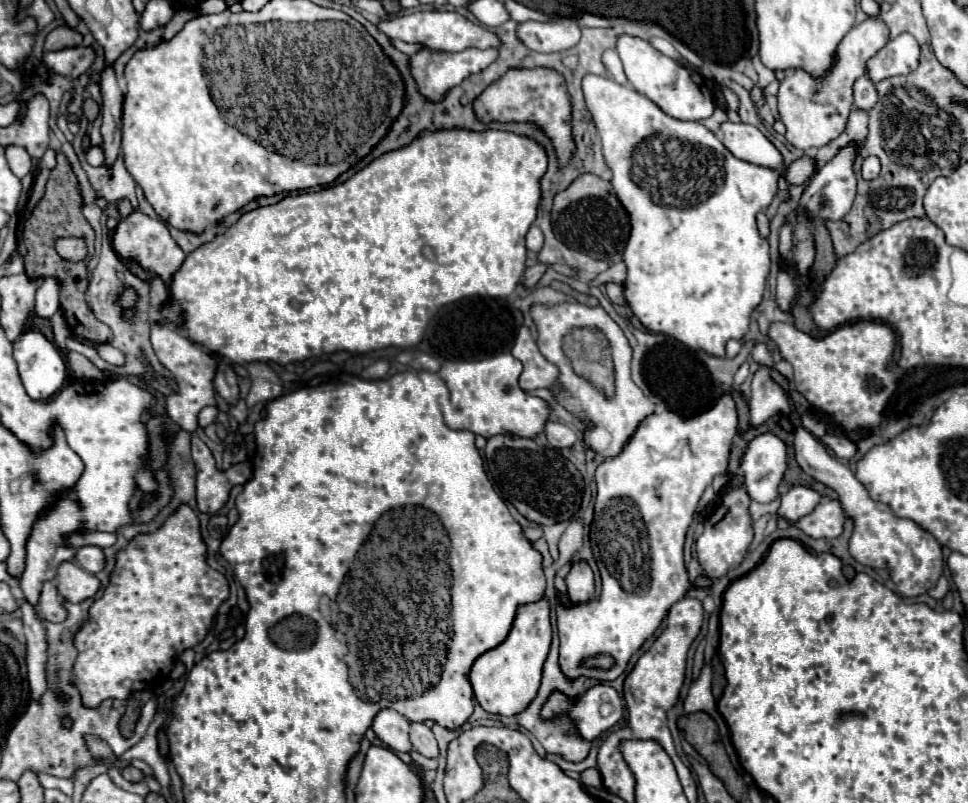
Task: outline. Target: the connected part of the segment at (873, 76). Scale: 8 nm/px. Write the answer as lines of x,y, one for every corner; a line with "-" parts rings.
901,33
895,39
889,39
883,49
879,49
867,63
865,73
873,83
879,83
887,77
909,75
919,65
919,43
913,35

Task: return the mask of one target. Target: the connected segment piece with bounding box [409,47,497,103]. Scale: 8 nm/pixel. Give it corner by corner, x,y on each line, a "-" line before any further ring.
421,47
415,55
409,55
409,73
415,79
419,93
431,101
431,103
439,103
439,99
443,99
443,95
447,95
447,91
451,87
457,87
465,77
469,77
469,73
479,73
483,71
487,65
491,65
497,59
497,49
475,49
469,47
461,53
449,53
449,51
433,51
427,47

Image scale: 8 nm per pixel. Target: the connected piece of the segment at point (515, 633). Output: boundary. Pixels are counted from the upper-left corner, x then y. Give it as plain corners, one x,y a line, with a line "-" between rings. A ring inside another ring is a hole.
541,599
537,603
523,605
517,611
509,637
495,649
477,657
469,671
469,681
479,705
493,715
517,715
535,699
541,685
541,671
551,645
549,603

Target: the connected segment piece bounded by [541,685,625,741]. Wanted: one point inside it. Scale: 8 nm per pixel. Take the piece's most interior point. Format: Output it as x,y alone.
601,708

